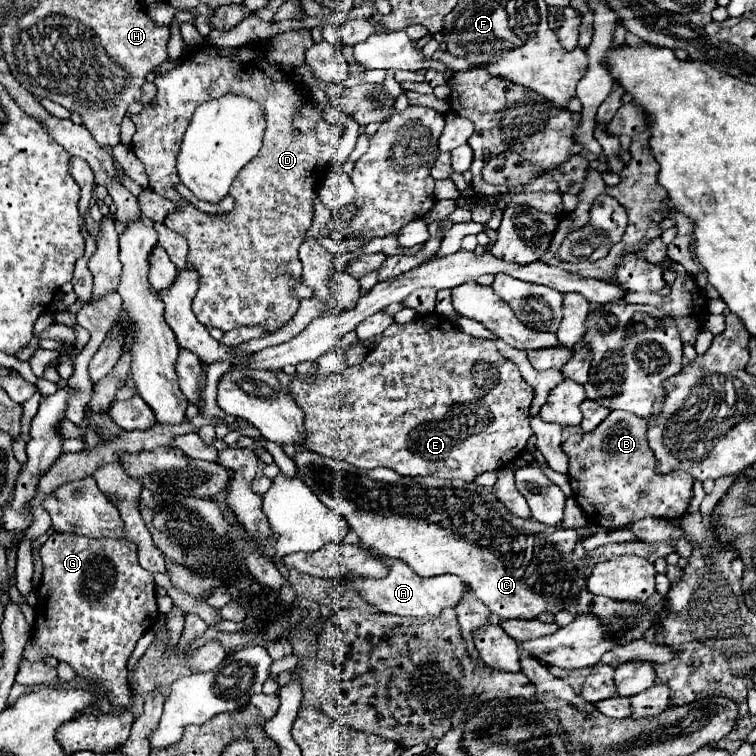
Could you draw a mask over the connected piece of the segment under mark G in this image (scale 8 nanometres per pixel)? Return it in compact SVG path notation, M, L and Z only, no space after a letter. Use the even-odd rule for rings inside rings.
M53 532L41 546L41 560L43 578L37 588L35 626L23 658L29 662L45 662L45 658L51 656L59 662L67 662L81 678L103 690L111 706L127 708L131 704L131 690L127 686L127 658L131 656L137 640L149 632L159 618L153 574L139 566L137 544L129 540L95 540L69 532Z

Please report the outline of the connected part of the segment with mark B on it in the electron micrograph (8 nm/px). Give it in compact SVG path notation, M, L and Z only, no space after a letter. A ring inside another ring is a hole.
M613 410L593 432L583 438L569 438L563 450L569 456L569 482L575 500L589 522L607 530L619 530L647 516L675 520L687 512L693 476L687 472L661 476L653 470L653 452L647 446L647 422L631 412Z

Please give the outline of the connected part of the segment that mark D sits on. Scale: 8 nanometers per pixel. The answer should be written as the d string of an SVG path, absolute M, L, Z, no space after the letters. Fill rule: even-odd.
M291 30L275 36L271 40L271 50L265 50L265 46L239 46L239 48L197 48L191 54L187 54L181 62L181 66L161 74L155 80L157 86L157 106L145 108L141 114L131 116L135 122L135 134L131 142L131 150L141 158L145 164L149 186L181 204L179 212L173 212L165 218L165 226L173 232L181 234L189 242L189 254L187 262L195 266L199 274L199 290L193 300L193 312L201 324L207 328L219 328L221 332L239 328L239 326L261 326L267 334L279 330L283 324L287 324L297 308L299 300L293 296L293 286L301 282L301 260L297 256L299 244L305 240L305 232L311 228L313 222L313 198L317 194L319 178L322 171L333 160L337 140L343 134L343 126L331 124L327 120L319 122L317 128L309 134L293 136L293 116L303 104L303 96L299 88L287 80L287 72L295 66L301 66L305 62L305 50L313 46L311 32L309 30ZM227 92L243 94L247 98L257 100L267 114L267 130L263 148L257 158L253 158L235 178L231 186L231 196L235 198L235 208L225 216L211 216L203 214L197 208L193 208L177 190L173 190L175 184L179 184L179 176L175 170L177 154L181 138L187 130L187 124L193 116L193 110L207 102L215 100Z

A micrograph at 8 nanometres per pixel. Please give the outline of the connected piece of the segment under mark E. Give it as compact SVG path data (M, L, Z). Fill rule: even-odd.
M427 314L407 324L391 324L381 344L369 350L359 366L329 374L317 382L293 378L289 390L305 414L305 448L345 460L355 468L391 468L403 476L437 476L475 480L483 472L499 470L517 460L529 436L529 406L535 390L521 378L519 368L507 360L491 340L473 338L455 328L449 318Z

